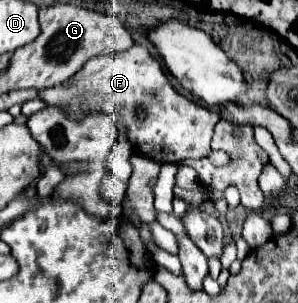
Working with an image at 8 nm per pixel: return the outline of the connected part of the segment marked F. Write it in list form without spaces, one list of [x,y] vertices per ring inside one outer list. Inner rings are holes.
[[[134,44],[130,50],[124,50],[120,54],[110,54],[110,56],[100,56],[100,58],[92,58],[92,62],[86,62],[84,70],[80,70],[78,74],[74,74],[68,82],[64,82],[62,86],[54,86],[54,88],[46,88],[40,90],[40,100],[44,100],[46,104],[56,104],[66,108],[74,118],[82,116],[82,114],[90,114],[90,112],[118,112],[124,118],[124,124],[128,126],[128,138],[130,142],[136,146],[138,144],[138,152],[144,156],[150,156],[156,162],[170,162],[176,164],[180,160],[186,158],[204,158],[210,154],[210,140],[212,140],[212,130],[216,126],[216,122],[220,120],[220,116],[216,116],[216,112],[212,112],[206,106],[200,106],[188,98],[184,98],[182,94],[178,94],[172,84],[168,82],[162,64],[156,56],[152,56],[148,52],[148,48]],[[142,104],[148,114],[144,122],[136,122],[136,106]]]

